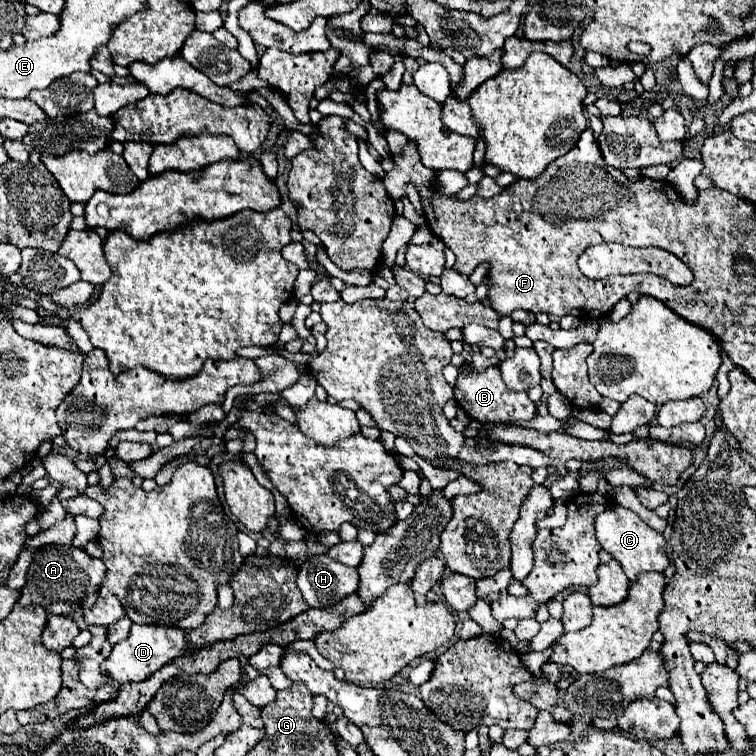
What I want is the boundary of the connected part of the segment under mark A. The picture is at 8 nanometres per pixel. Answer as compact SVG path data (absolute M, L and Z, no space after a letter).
M49 545L35 551L27 575L27 585L21 589L19 603L41 605L43 609L47 609L47 613L55 615L71 615L77 607L81 607L85 595L91 595L99 589L103 579L105 579L105 565L99 559L89 557L83 549Z

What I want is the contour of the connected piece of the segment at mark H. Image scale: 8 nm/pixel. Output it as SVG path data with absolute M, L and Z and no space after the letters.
M311 555L299 567L297 585L307 605L321 609L355 593L359 585L359 573L355 567L341 565L333 557Z

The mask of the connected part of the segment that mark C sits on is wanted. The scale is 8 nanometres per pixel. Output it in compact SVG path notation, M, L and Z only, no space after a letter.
M611 503L611 509L607 509L597 517L597 541L621 565L629 581L637 581L637 575L641 573L651 573L651 571L663 573L669 567L669 557L665 551L667 545L663 535L651 529L633 511L623 509L619 503Z

